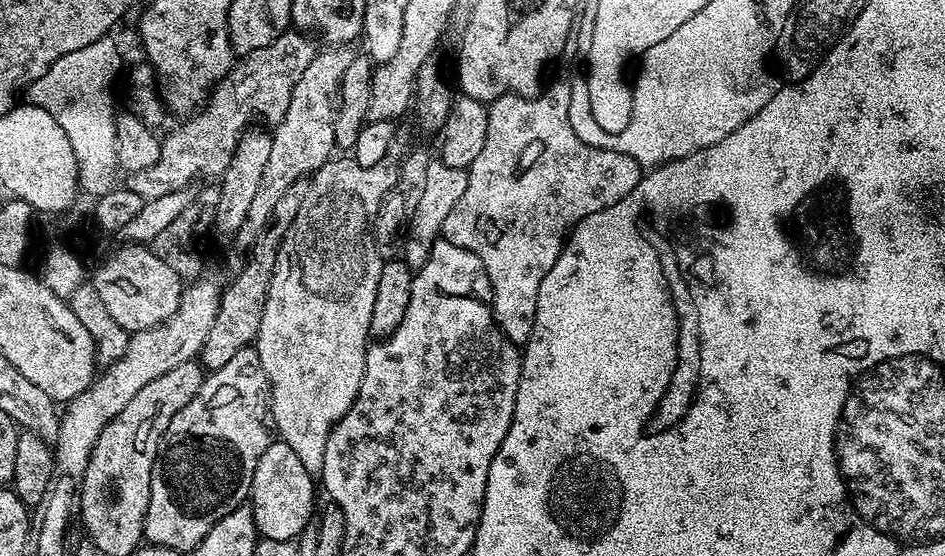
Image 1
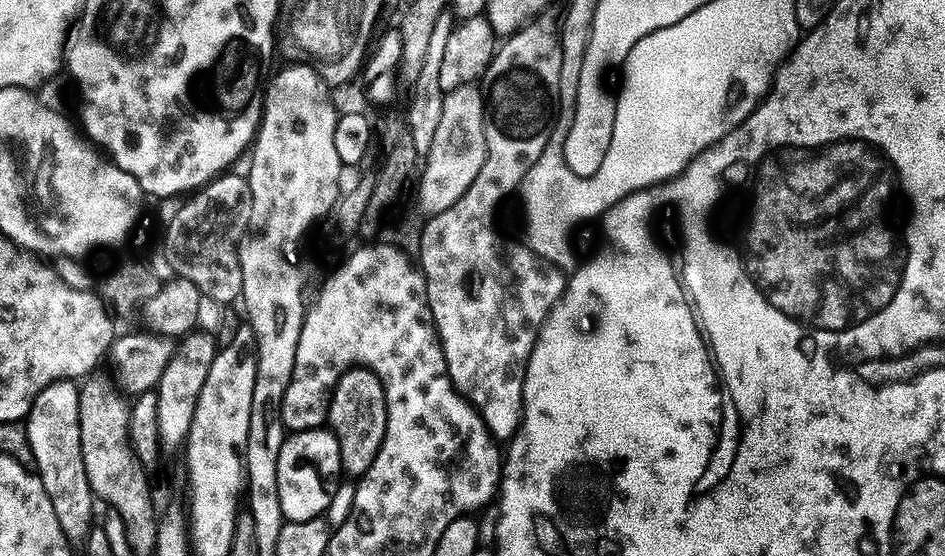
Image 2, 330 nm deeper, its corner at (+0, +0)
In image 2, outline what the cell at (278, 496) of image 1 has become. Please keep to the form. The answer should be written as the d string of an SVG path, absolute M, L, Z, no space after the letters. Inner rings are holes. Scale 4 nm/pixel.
M321 426L285 435L282 450L278 450L278 502L285 521L306 522L319 520L325 515L335 490L342 483L338 438L327 427Z

